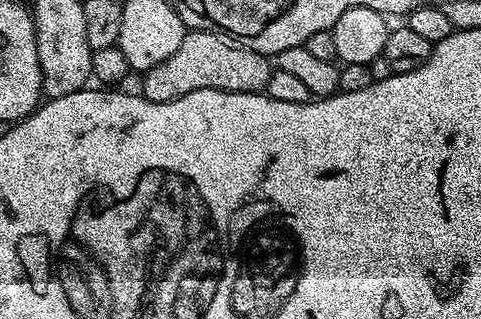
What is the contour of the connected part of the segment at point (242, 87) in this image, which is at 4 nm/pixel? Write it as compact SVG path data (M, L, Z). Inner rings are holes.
M202 29L186 32L183 43L163 63L144 70L141 82L141 96L155 103L167 103L191 91L200 89L218 89L228 93L260 93L267 87L274 66L270 58L263 53L256 53L247 47L238 45L221 33L208 33Z

